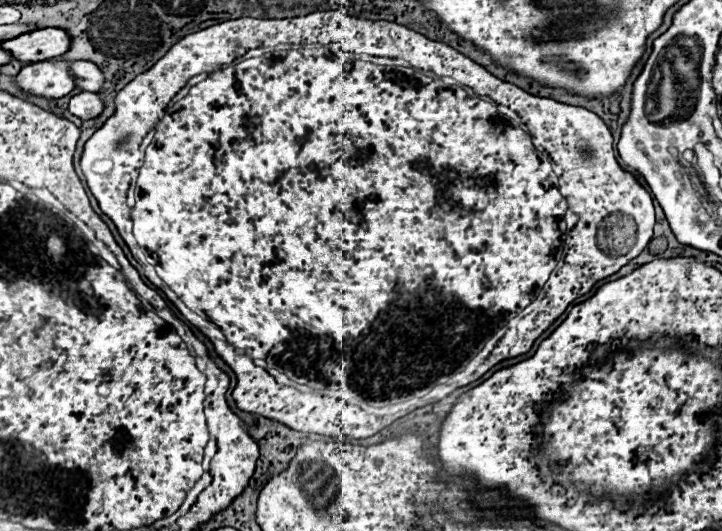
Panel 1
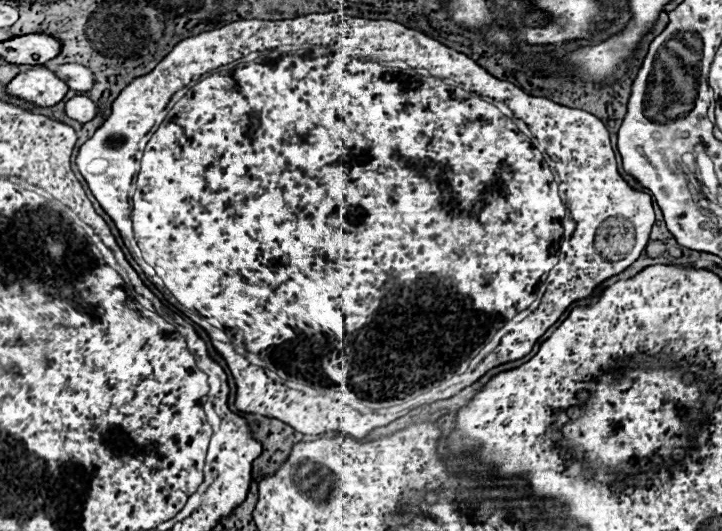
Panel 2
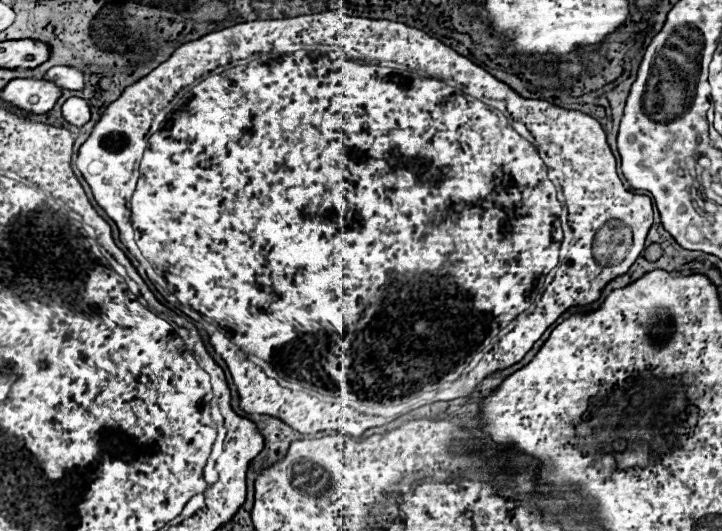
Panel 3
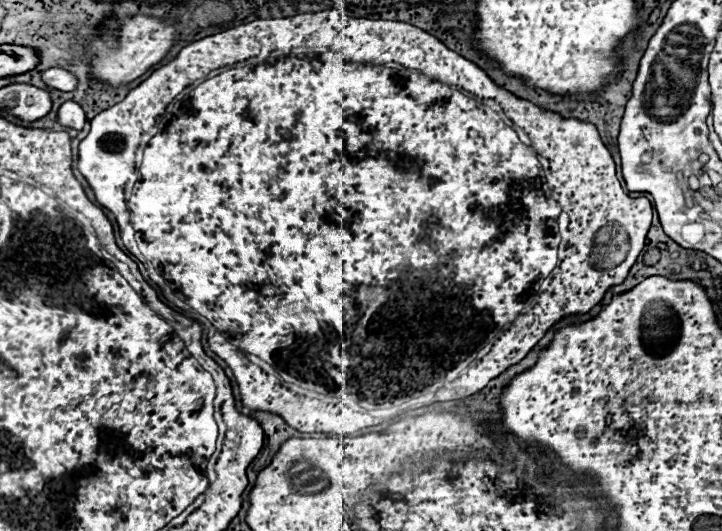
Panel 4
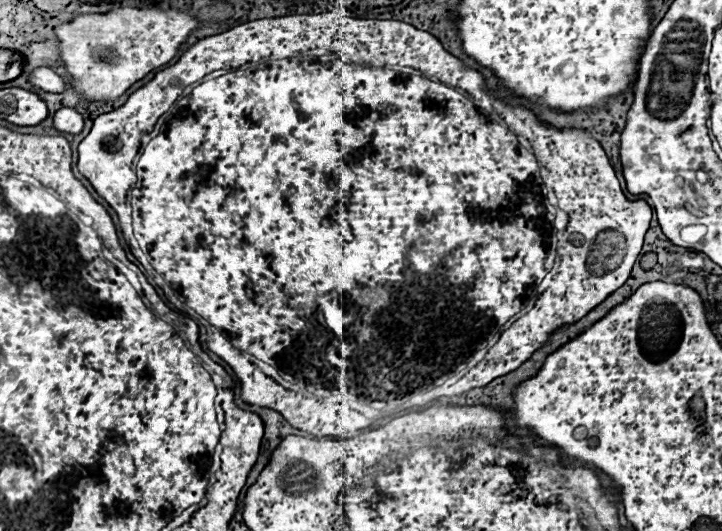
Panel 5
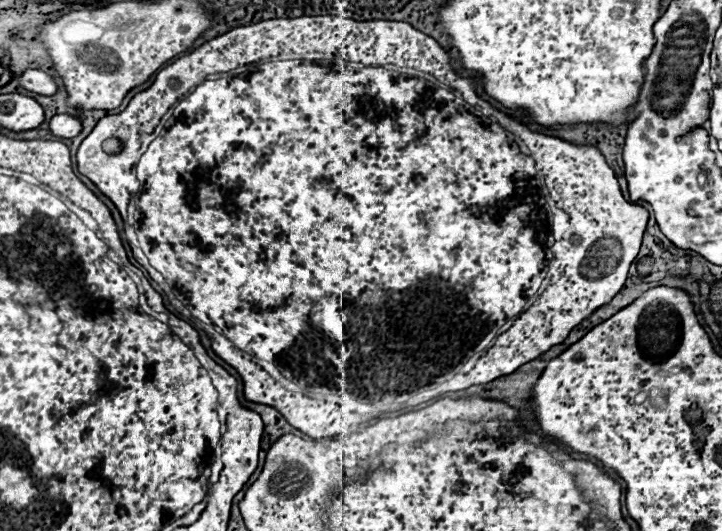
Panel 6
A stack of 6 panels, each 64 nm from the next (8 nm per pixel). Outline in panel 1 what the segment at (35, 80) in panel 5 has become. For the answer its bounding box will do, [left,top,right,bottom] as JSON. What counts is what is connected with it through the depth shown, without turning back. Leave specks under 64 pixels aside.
[72,60,104,92]

